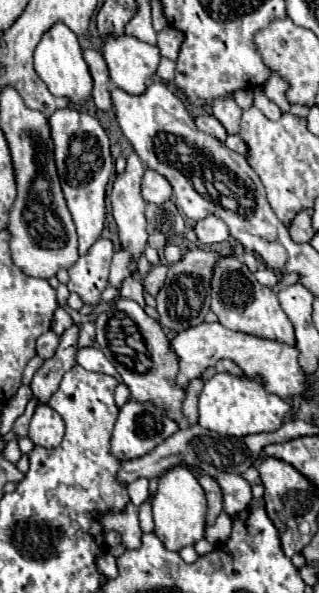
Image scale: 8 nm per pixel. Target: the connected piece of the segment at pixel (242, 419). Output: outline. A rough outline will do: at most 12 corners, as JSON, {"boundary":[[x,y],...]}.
{"boundary":[[216,374],[198,424],[222,436],[278,430],[288,404],[252,378]]}

